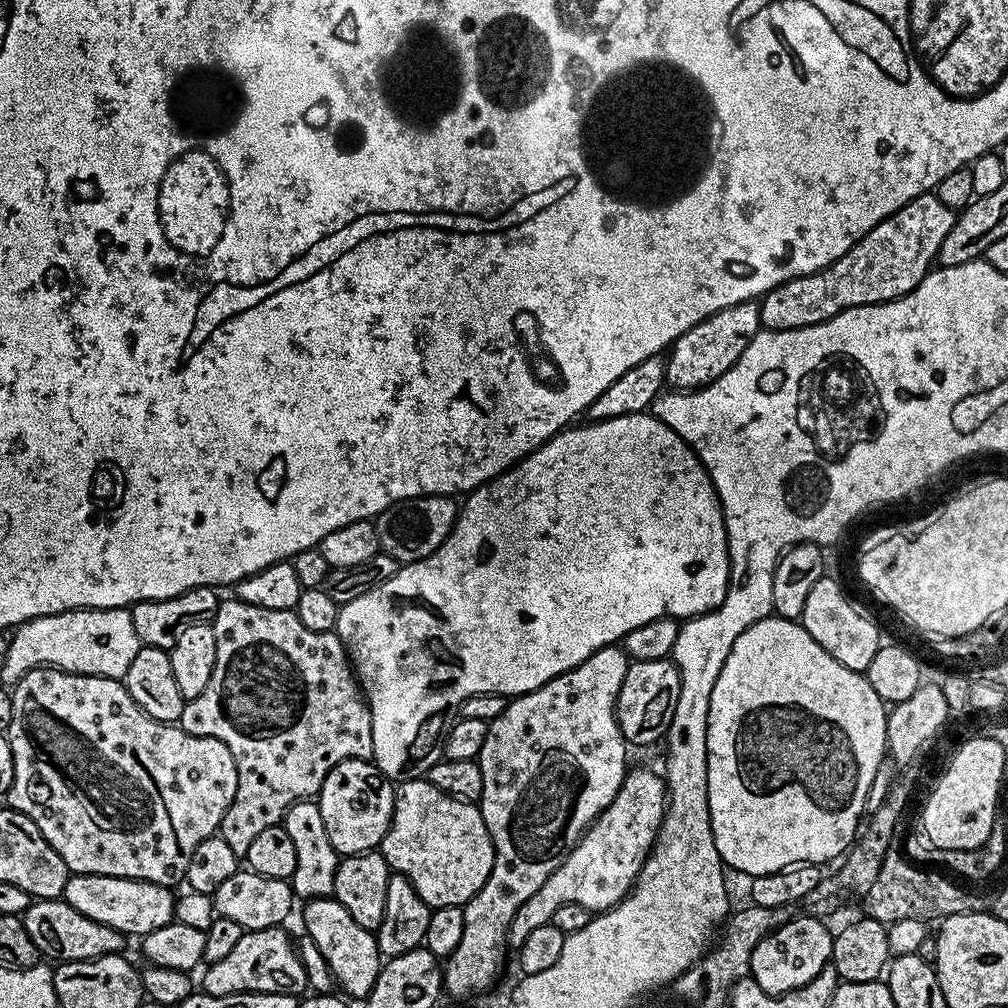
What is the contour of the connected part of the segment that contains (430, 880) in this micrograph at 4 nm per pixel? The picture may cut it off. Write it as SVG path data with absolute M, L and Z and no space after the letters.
M426 778L407 780L396 788L392 824L378 851L386 858L392 872L401 872L410 881L414 890L418 890L418 898L422 898L422 902L426 902L429 908L435 910L463 906L470 898L474 898L474 894L478 894L478 890L482 890L486 878L490 878L490 870L496 857L490 830L486 830L486 822L476 804L468 804L464 800L447 796Z

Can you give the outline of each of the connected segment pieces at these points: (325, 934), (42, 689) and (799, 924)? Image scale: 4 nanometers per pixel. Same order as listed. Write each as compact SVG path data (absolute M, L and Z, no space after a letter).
M335 898L310 900L303 907L303 931L314 942L314 946L318 946L322 958L332 972L333 981L341 988L339 991L353 1001L363 1001L370 994L370 990L374 990L374 982L378 982L382 967L382 957L375 935L369 929L358 926L358 922L350 918L350 910L346 910L346 906L342 906Z
M41 666L30 670L21 680L16 681L10 695L12 697L12 717L6 733L14 754L14 782L10 786L8 793L6 793L6 800L10 807L22 814L26 814L26 818L30 818L34 822L34 826L38 826L38 830L42 830L42 838L46 838L46 842L50 842L50 846L60 855L62 862L66 862L69 873L77 876L109 876L110 878L126 878L127 880L145 880L151 884L161 884L164 888L175 889L177 887L176 883L181 883L184 880L186 870L190 866L190 854L194 854L194 850L198 847L198 842L202 842L206 838L219 833L222 818L226 814L230 802L234 802L234 790L238 790L238 770L234 766L234 758L230 754L228 747L209 736L195 736L189 732L183 732L176 724L164 724L160 720L150 718L134 702L134 698L130 698L130 694L124 689L121 681L111 680L105 676L83 676L77 672L64 672L61 668Z
M798 915L795 920L786 922L780 928L774 929L760 939L754 946L751 962L751 979L762 986L772 996L781 996L784 992L789 992L795 988L806 986L823 968L829 967L832 958L833 933L828 933L827 923L823 919L816 919L810 916Z

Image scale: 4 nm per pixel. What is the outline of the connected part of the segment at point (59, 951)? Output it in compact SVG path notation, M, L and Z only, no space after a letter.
M63 898L33 899L28 909L22 913L22 919L26 926L26 934L30 934L30 942L38 946L41 957L52 962L93 960L99 956L111 956L119 953L120 947L126 943L124 933L110 926L102 926L102 922L86 918L86 914L78 914L78 910L74 910L74 906L70 906Z

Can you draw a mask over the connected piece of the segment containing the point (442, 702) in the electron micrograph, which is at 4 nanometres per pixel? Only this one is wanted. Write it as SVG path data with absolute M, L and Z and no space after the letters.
M651 411L583 423L557 431L556 435L525 460L519 460L501 476L487 480L479 488L473 488L467 493L465 500L468 501L459 509L452 532L446 542L434 550L434 554L397 567L396 573L389 580L374 586L374 590L366 590L366 594L354 598L354 602L340 605L334 631L344 643L344 651L348 654L372 715L374 746L371 759L376 769L389 780L396 782L405 775L403 772L408 768L408 751L431 716L447 708L455 709L466 698L479 692L498 692L505 698L533 692L558 674L586 662L590 654L619 645L624 636L630 634L630 630L638 630L638 626L646 626L646 622L701 616L703 612L717 608L726 598L732 567L728 557L724 511L716 487L708 477L702 461L696 457L695 450L674 430L670 430L670 426L653 416Z

